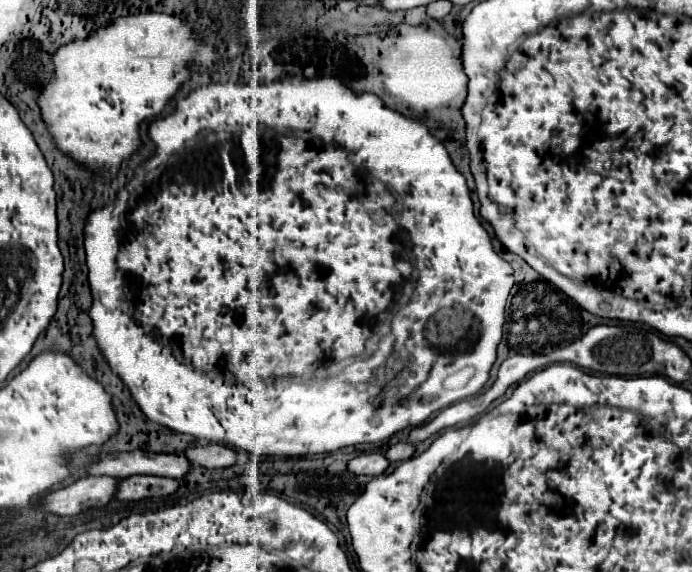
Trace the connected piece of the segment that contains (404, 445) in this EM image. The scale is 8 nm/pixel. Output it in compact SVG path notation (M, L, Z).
M400 441L400 443L392 445L392 447L386 451L386 457L388 457L390 461L404 461L404 459L410 459L410 457L414 455L414 451L416 451L416 447L414 447L412 443Z

